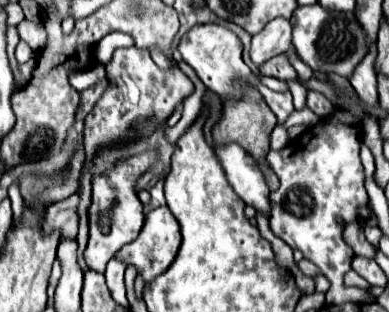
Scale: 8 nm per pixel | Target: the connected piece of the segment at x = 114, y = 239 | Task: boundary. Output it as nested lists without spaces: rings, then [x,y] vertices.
[[[144,152],[140,156],[134,156],[126,162],[120,162],[112,170],[108,170],[102,176],[96,176],[92,180],[92,210],[90,210],[90,240],[84,252],[84,260],[88,268],[96,272],[104,272],[108,260],[124,246],[136,240],[144,226],[144,212],[142,202],[136,196],[134,182],[136,178],[156,162],[156,152]]]

